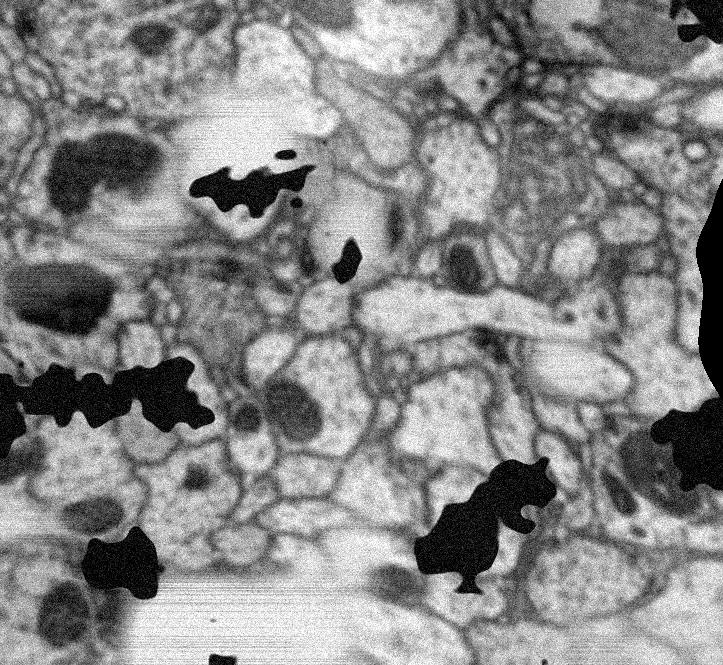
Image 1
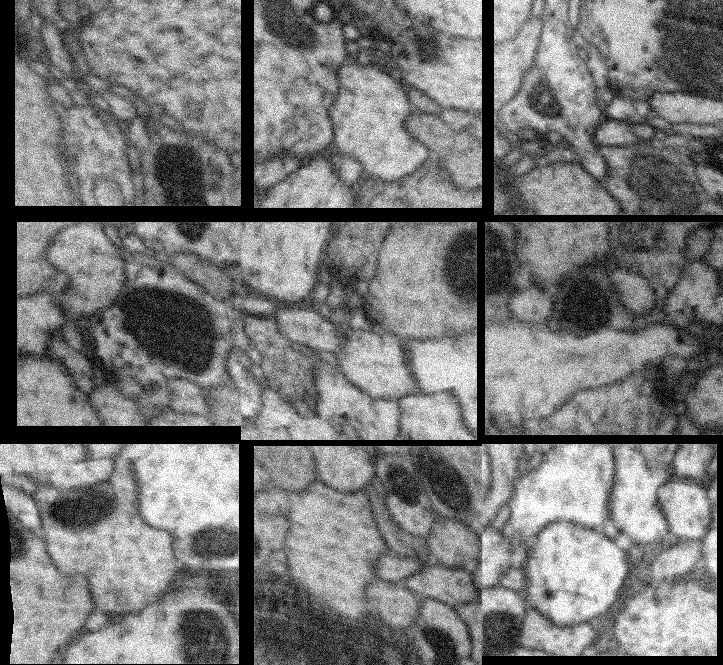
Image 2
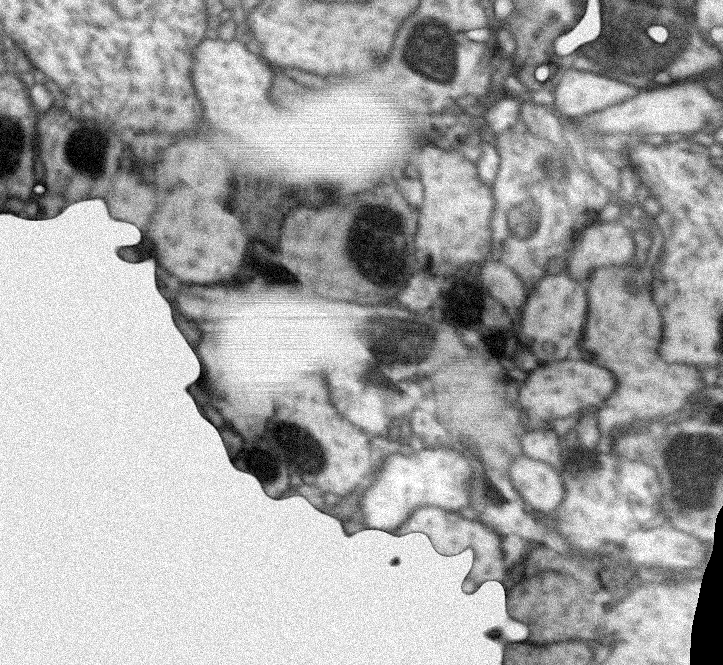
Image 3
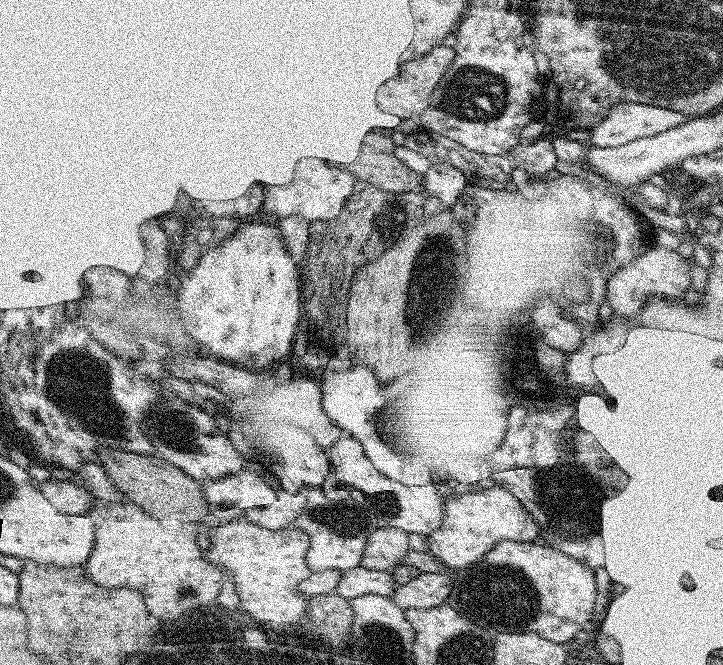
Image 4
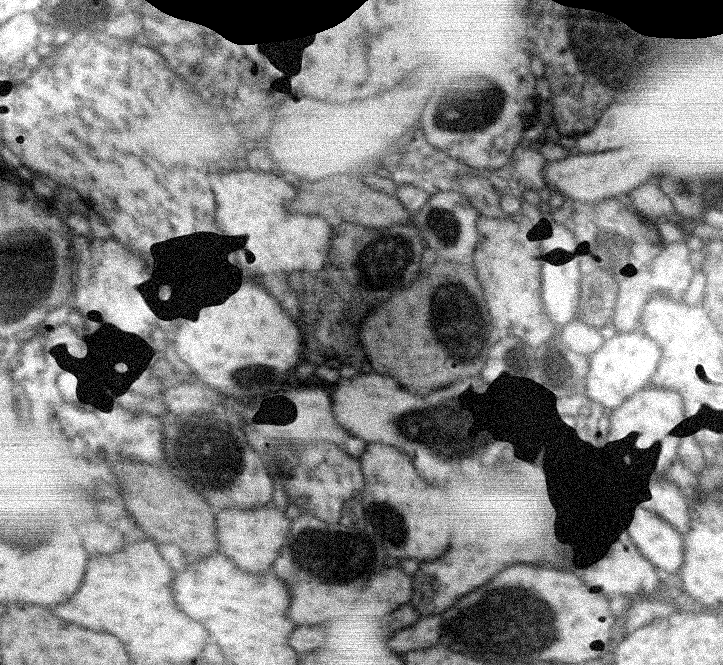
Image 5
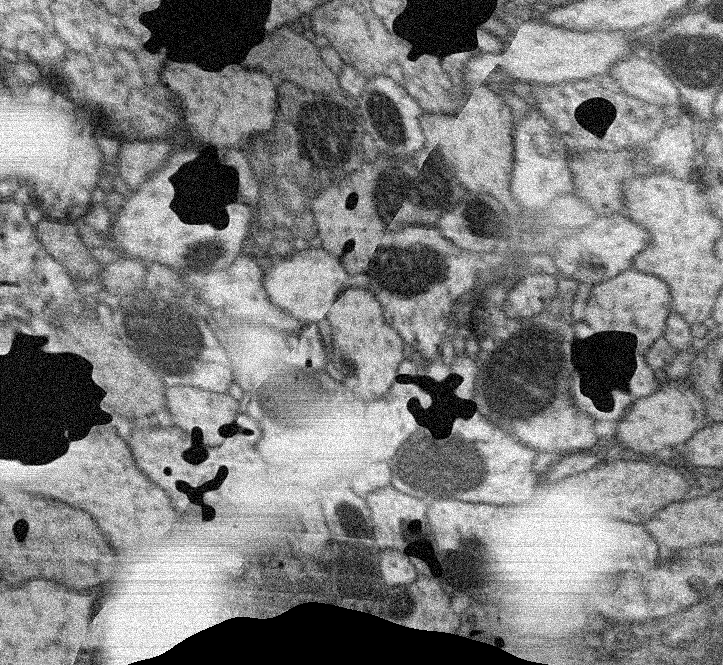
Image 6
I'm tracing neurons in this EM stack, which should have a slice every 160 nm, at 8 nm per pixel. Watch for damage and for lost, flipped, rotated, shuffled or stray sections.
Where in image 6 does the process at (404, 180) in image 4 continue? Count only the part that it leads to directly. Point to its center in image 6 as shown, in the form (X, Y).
(290, 56)

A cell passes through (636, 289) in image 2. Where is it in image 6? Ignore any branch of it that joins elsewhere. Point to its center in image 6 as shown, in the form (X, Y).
(571, 213)

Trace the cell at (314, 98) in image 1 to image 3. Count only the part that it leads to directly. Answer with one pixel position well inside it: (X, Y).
(237, 86)

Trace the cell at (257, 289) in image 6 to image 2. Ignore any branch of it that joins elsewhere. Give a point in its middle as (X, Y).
(375, 366)

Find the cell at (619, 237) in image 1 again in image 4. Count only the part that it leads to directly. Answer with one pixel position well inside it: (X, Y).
(661, 272)

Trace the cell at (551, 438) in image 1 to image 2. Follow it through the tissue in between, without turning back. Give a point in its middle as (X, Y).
(686, 509)

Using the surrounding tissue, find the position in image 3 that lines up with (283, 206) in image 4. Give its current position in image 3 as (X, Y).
(209, 134)

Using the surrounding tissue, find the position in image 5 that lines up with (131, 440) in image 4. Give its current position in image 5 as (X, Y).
(170, 467)

